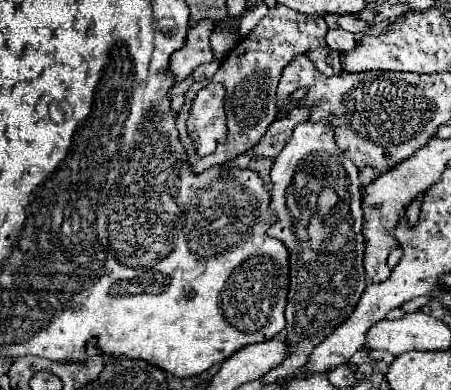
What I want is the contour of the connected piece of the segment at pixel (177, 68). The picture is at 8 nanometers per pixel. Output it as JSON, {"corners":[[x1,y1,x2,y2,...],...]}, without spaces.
{"corners":[[200,20,198,24,192,24,192,28,188,30,188,36,186,36,186,44,178,52,174,52,174,56,170,58,168,70,174,78,174,84,188,78,196,66,212,62,214,56,212,56,210,44,208,44,212,28,214,28,212,20]]}

